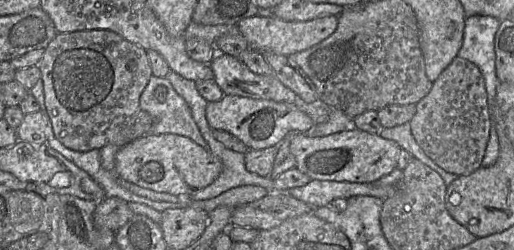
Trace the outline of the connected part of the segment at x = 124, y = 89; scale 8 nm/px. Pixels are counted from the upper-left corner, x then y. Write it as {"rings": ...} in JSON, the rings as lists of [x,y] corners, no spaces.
{"rings":[[[108,29],[57,33],[38,67],[54,135],[67,148],[87,152],[107,145],[122,147],[152,128],[152,116],[140,107],[140,96],[153,75],[147,52],[118,33]]]}

